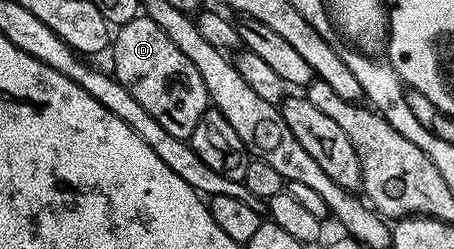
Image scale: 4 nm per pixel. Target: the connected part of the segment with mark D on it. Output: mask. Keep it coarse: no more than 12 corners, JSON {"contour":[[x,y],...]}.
{"contour":[[154,20],[115,31],[114,77],[172,136],[191,139],[210,99]]}

